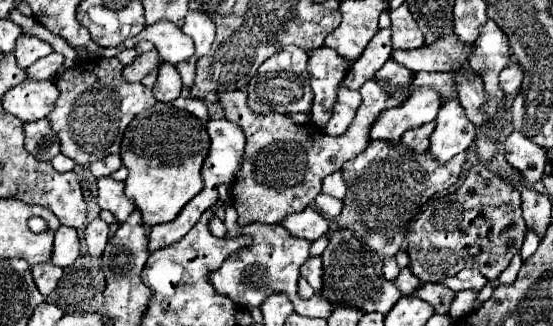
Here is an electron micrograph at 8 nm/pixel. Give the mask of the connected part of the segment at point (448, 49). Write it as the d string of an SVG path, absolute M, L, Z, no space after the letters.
M454 34L446 40L438 40L432 46L416 48L416 50L394 50L392 58L398 64L410 68L412 72L428 70L428 72L452 72L458 64L466 64L470 60L470 44L462 44Z

